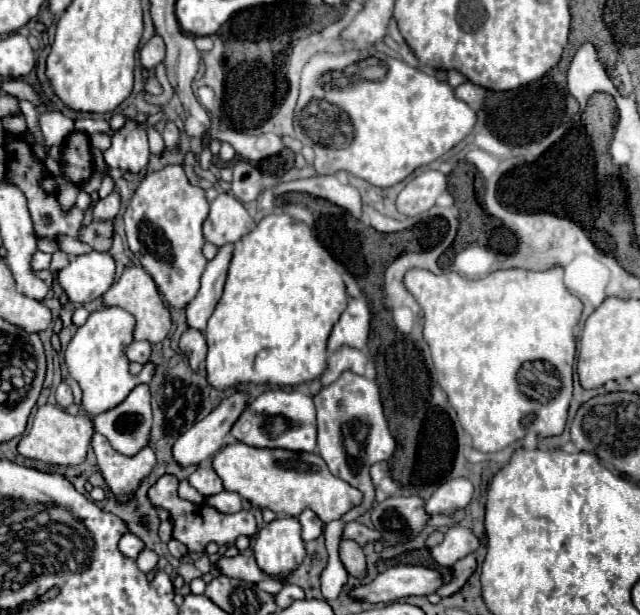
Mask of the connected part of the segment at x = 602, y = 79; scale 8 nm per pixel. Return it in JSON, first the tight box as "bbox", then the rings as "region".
{"bbox":[567,42,618,110],"region":[[[591,42],[583,44],[571,60],[567,72],[567,88],[579,100],[581,110],[595,92],[618,92]]]}

